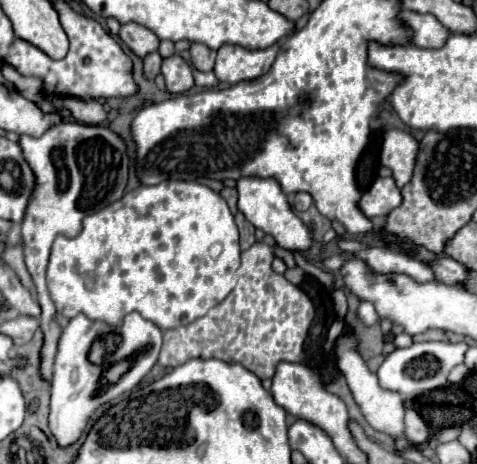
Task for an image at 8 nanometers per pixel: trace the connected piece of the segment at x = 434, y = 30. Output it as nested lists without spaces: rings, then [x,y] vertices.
[[[400,10],[398,20],[404,28],[412,30],[410,42],[420,48],[440,48],[444,40],[450,36],[450,30],[440,24],[440,20],[432,14],[418,14],[410,10]]]

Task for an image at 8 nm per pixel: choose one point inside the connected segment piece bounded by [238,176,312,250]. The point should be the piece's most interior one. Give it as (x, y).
(262, 202)

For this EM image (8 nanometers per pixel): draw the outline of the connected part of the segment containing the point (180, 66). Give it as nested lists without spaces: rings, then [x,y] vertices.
[[[180,54],[162,60],[162,76],[166,82],[166,90],[172,94],[184,94],[194,86],[192,68]]]

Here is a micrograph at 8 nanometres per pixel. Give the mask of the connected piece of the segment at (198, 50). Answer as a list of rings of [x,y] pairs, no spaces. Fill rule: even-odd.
[[[192,44],[190,46],[190,60],[192,60],[192,66],[200,72],[210,72],[214,68],[214,58],[216,58],[216,52],[210,50],[208,46],[204,44]]]

